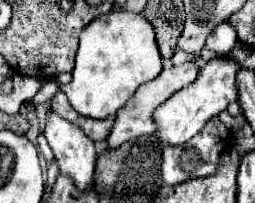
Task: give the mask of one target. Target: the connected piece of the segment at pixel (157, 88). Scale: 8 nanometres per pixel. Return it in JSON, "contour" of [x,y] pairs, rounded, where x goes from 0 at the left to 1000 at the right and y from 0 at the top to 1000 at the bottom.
{"contour":[[[722,305],[706,325],[675,325],[675,335],[643,335],[604,394],[557,414],[533,463],[455,552],[455,601],[431,640],[431,670],[416,680],[424,700],[424,729],[463,729],[478,719],[486,700],[502,690],[533,690],[549,670],[588,670],[604,650],[604,591],[596,591],[596,552],[635,512],[651,502],[682,453],[698,453],[706,433],[729,433],[737,414],[753,414],[776,374],[776,335],[761,325],[761,305]]]}

